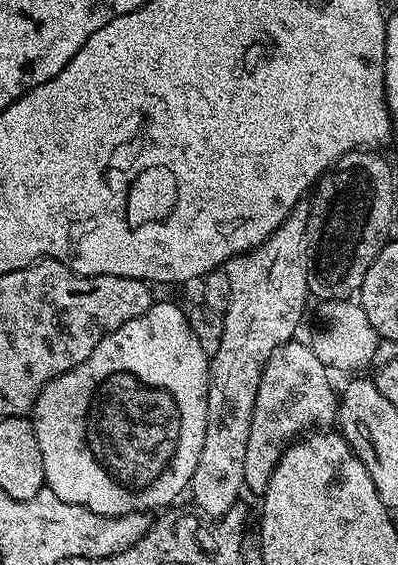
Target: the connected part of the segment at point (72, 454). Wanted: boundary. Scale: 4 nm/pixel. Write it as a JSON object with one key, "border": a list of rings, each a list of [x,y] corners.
{"border":[[[155,301],[153,306],[136,320],[128,320],[128,324],[120,324],[120,328],[106,334],[96,344],[92,356],[84,360],[84,364],[76,364],[59,378],[52,379],[42,390],[38,402],[32,411],[32,421],[36,440],[40,444],[40,456],[44,456],[44,476],[46,486],[60,500],[68,504],[80,504],[100,516],[115,518],[121,514],[136,514],[139,512],[158,512],[170,508],[181,494],[187,493],[192,476],[196,472],[196,463],[200,460],[200,448],[204,448],[204,428],[208,420],[208,384],[210,383],[210,358],[200,348],[195,333],[189,327],[187,311],[178,307],[174,302]]]}

